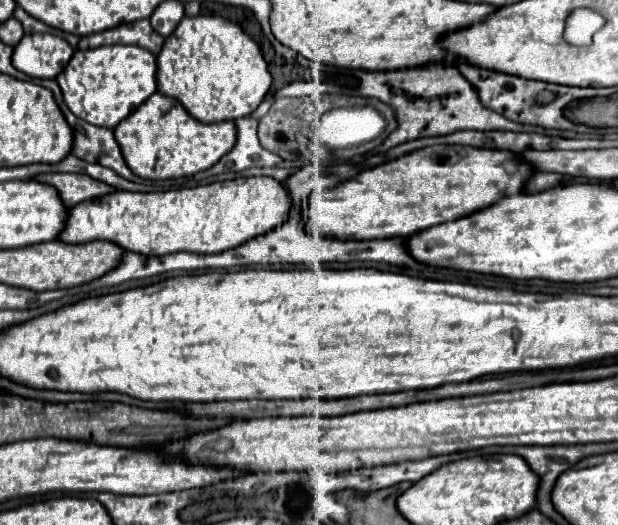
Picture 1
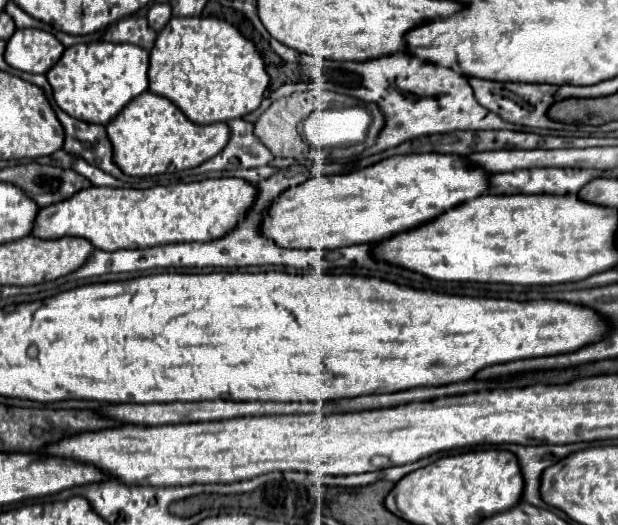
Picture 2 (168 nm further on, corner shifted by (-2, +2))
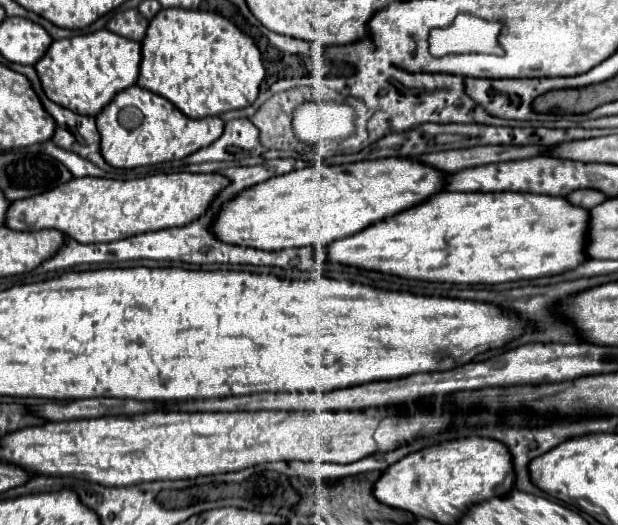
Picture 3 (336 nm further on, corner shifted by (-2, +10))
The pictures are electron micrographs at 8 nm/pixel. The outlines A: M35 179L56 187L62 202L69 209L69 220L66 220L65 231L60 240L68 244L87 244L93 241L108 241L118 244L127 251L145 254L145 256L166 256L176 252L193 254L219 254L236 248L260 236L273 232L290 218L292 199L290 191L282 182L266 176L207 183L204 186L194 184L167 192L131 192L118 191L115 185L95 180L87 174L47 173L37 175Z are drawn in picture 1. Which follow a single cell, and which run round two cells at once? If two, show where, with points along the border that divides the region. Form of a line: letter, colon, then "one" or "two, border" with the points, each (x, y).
A: two, border (117, 191), (102, 195), (99, 198), (86, 200), (73, 205), (69, 209)

